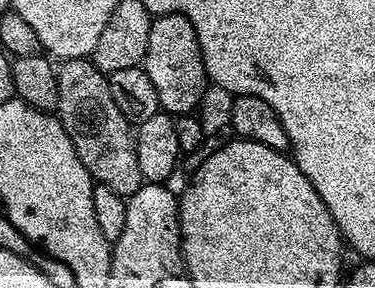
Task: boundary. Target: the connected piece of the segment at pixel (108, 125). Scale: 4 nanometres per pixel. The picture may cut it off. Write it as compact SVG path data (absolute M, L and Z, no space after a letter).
M91 58L65 59L56 71L56 88L58 118L78 153L78 161L86 165L93 181L125 197L138 193L145 181L138 169L134 127L122 117L122 109L110 94L108 76L92 64Z

